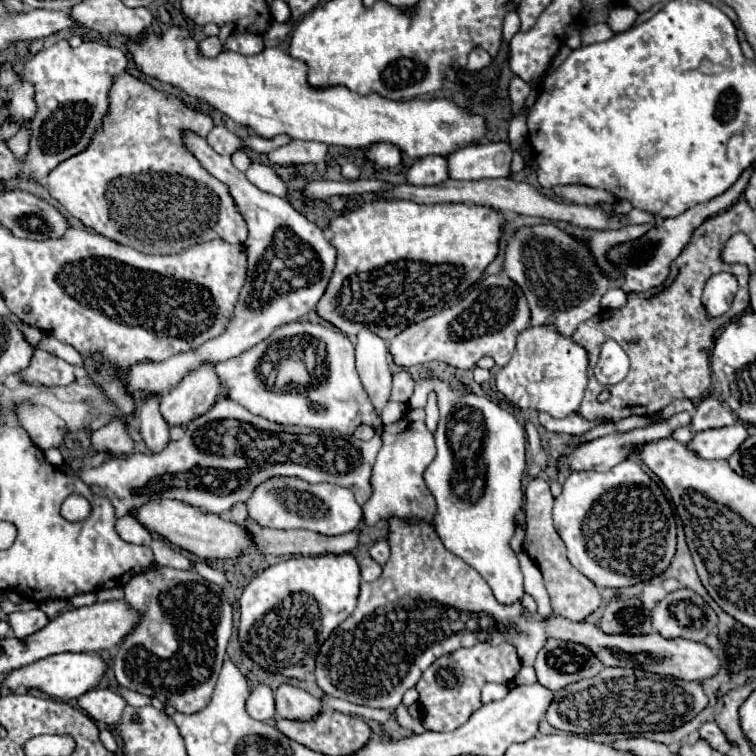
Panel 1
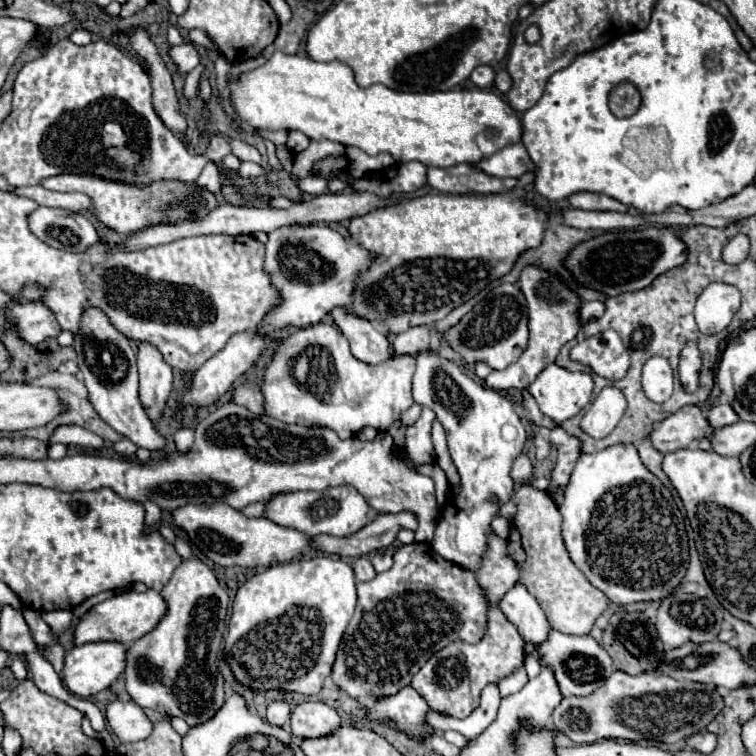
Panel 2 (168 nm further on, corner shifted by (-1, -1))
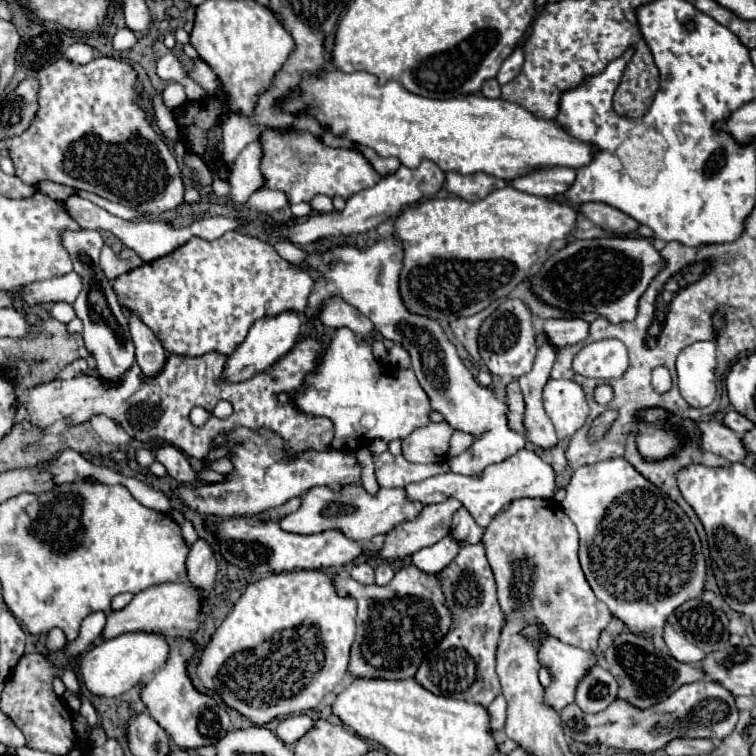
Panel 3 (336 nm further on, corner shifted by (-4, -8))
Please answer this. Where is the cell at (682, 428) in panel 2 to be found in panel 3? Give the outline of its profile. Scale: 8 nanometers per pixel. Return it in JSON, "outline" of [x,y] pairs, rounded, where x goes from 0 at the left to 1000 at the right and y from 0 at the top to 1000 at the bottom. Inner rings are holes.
{"outline":[[[926,558],[923,563],[929,569],[931,598],[952,601],[966,611],[984,611],[989,606],[992,598],[984,593],[981,579],[963,563],[950,558]]]}

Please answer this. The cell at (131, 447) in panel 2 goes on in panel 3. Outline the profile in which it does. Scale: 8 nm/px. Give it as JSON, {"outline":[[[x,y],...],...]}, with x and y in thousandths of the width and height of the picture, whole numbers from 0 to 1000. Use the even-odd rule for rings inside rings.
{"outline":[[[185,593],[180,598],[180,611],[188,616],[188,619],[198,619],[204,611],[206,611],[206,603],[198,593]]]}

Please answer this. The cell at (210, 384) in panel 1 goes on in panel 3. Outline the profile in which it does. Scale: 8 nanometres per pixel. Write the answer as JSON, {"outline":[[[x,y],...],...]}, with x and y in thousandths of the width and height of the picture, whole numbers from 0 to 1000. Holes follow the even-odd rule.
{"outline":[[[370,413],[370,418],[354,418],[349,423],[339,423],[339,429],[331,434],[325,450],[302,471],[299,487],[296,487],[296,500],[302,505],[320,505],[333,500],[341,492],[349,492],[354,484],[360,484],[368,474],[381,468],[386,458],[394,452],[397,444],[397,429],[399,418],[394,413]]]}

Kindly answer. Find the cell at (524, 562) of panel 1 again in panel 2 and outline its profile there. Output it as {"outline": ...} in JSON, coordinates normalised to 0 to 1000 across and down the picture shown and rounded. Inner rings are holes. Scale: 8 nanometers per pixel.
{"outline":[[[726,832],[726,843],[710,856],[713,880],[731,885],[731,893],[737,896],[737,906],[747,922],[753,919],[779,919],[790,909],[798,906],[798,901],[811,890],[811,874],[806,864],[800,864],[800,856],[795,856],[784,843],[779,840],[750,840],[742,835]]]}

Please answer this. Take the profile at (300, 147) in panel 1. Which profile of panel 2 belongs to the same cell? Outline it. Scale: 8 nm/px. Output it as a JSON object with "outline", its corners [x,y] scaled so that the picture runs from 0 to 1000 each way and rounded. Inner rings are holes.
{"outline":[[[385,173],[382,181],[380,181],[380,189],[382,189],[382,197],[385,200],[398,202],[409,192],[409,184],[401,176],[396,176],[396,173]]]}

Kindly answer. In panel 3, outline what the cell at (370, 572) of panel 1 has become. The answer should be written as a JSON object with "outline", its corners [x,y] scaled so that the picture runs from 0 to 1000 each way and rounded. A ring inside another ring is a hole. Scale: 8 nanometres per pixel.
{"outline":[[[476,743],[463,754],[463,762],[479,772],[495,772],[495,751],[487,743]]]}

